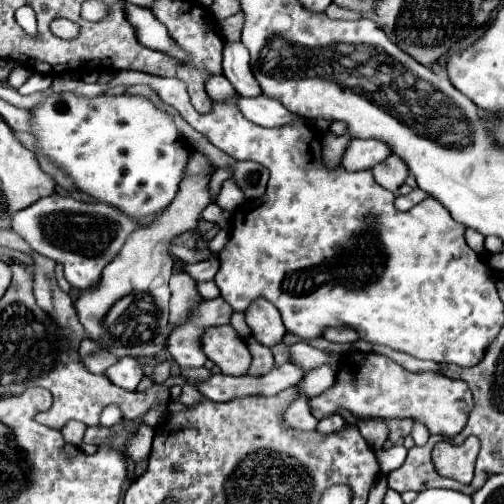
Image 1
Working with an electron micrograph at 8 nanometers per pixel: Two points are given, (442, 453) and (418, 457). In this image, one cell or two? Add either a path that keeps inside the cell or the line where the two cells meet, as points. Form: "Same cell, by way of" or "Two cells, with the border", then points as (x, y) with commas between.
Two cells, with the border (449, 440), (437, 442), (434, 445), (432, 451), (433, 464), (441, 476), (466, 485)

